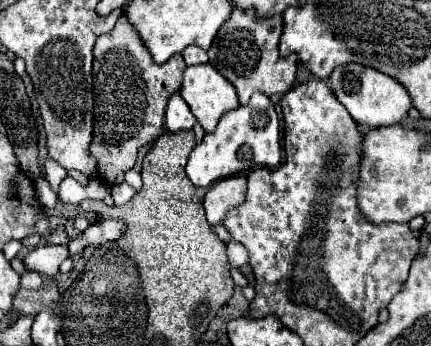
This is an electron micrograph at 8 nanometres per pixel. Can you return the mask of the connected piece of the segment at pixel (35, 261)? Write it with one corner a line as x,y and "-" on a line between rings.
39,245
35,249
31,249
23,263
27,267
27,271
35,271
47,277
55,277
59,271
59,265
69,257
67,247
63,245

